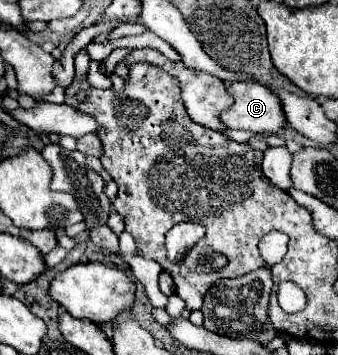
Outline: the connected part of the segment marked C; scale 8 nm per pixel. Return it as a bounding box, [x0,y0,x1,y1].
[221,82,285,134]

